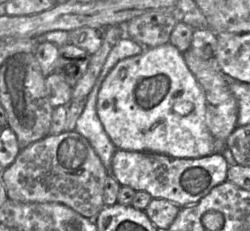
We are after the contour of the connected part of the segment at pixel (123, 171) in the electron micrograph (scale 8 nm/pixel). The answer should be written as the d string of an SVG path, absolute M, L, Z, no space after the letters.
M117 149L112 157L110 174L121 186L145 191L152 198L166 199L180 208L194 205L227 179L229 165L223 153L196 159L174 158L163 154Z

